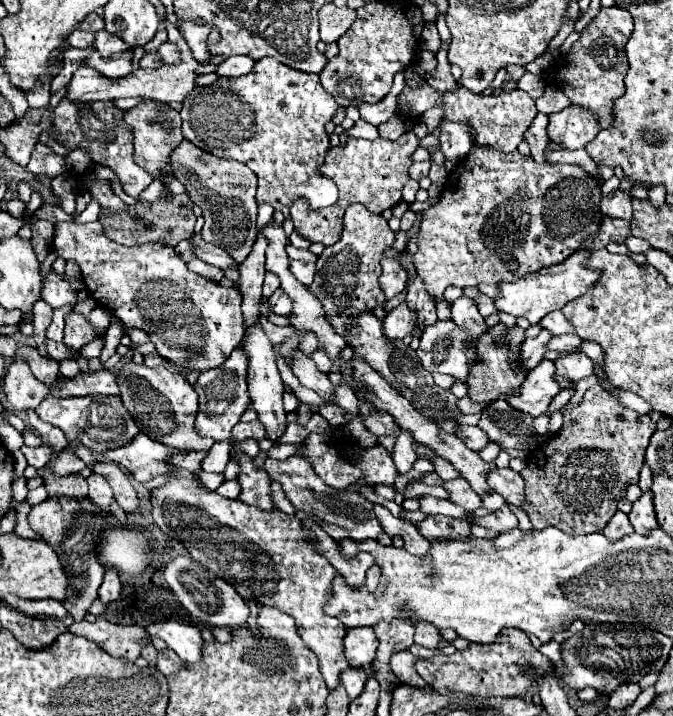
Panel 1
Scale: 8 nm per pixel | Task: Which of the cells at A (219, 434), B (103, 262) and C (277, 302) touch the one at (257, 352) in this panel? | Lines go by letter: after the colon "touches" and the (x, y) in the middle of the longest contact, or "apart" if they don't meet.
A: touches (247, 374)
B: touches (243, 336)
C: apart

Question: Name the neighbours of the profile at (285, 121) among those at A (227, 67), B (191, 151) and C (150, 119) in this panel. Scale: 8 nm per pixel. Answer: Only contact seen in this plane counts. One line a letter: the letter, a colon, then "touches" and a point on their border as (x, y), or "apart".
A: touches (239, 76)
B: touches (230, 158)
C: touches (181, 125)

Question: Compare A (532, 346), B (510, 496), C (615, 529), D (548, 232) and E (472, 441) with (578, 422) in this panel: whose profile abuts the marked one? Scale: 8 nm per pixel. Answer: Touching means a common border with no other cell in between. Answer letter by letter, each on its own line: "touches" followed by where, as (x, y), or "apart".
A: apart
B: touches (524, 489)
C: touches (609, 520)
D: apart
E: apart

